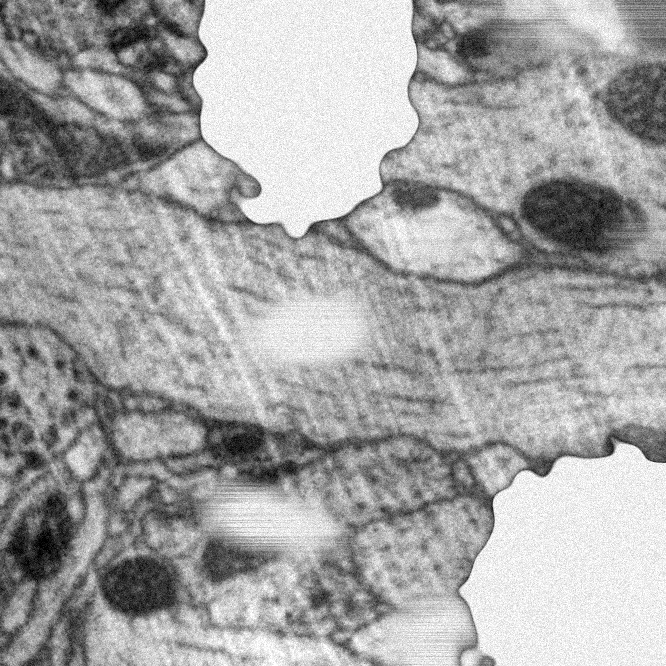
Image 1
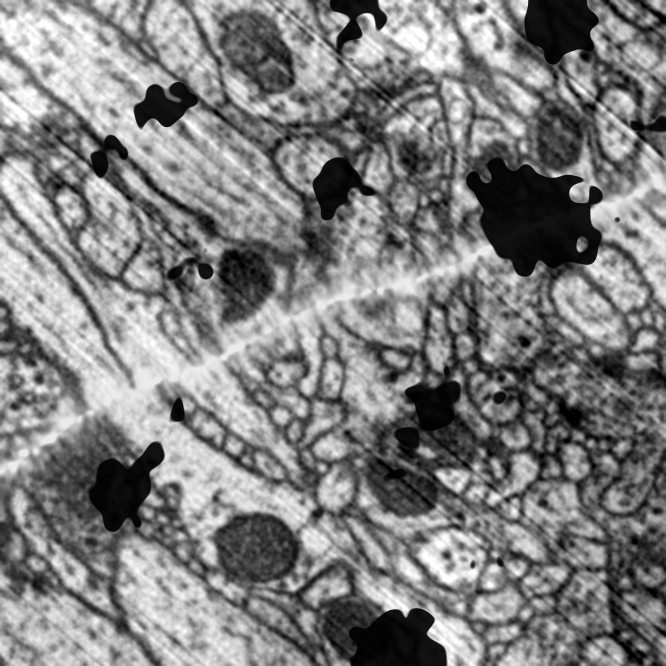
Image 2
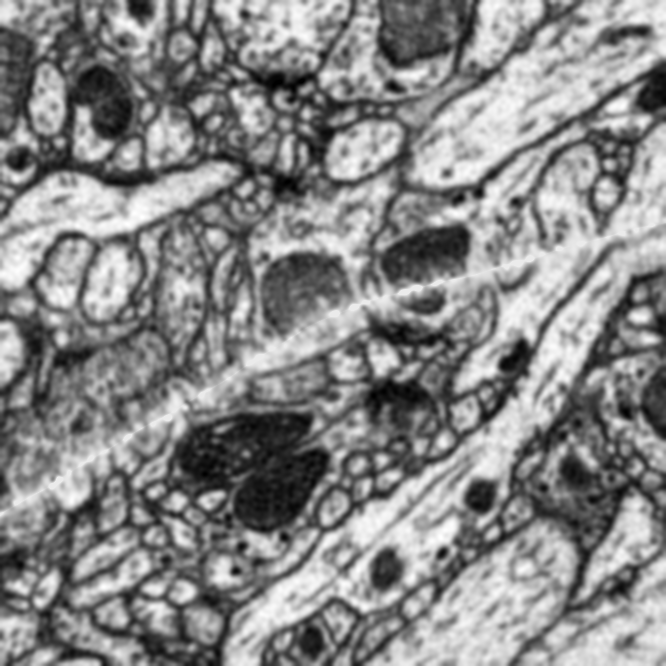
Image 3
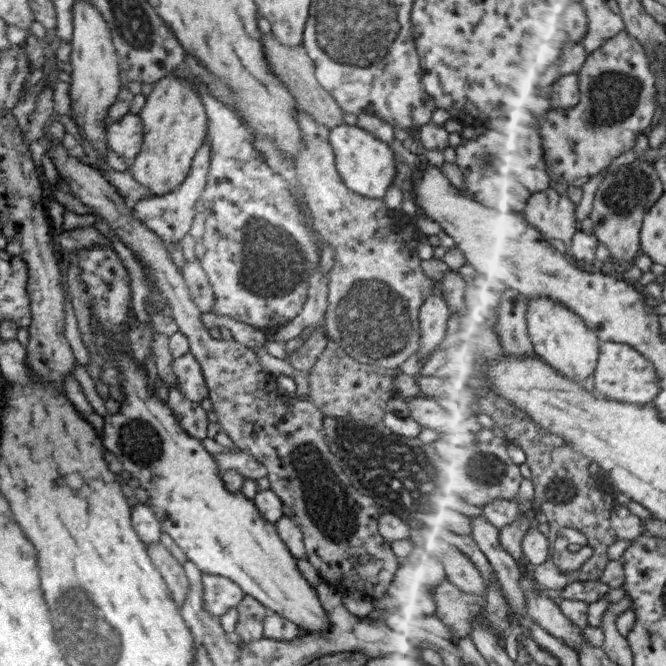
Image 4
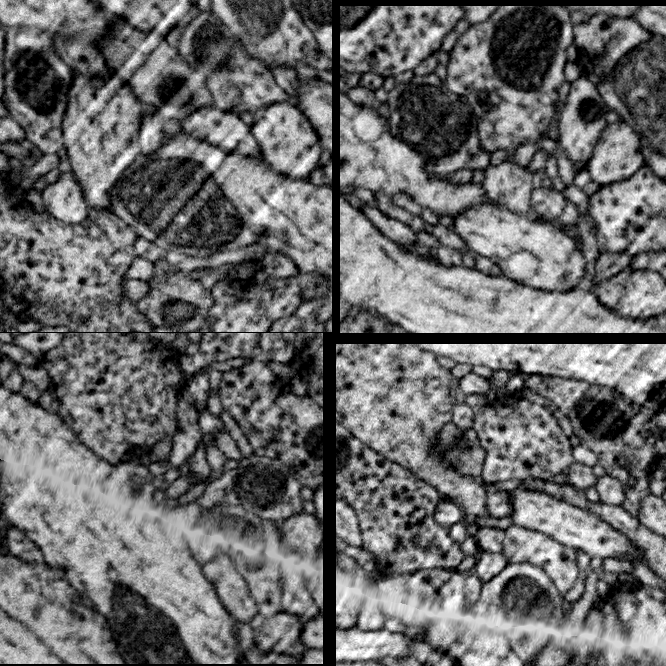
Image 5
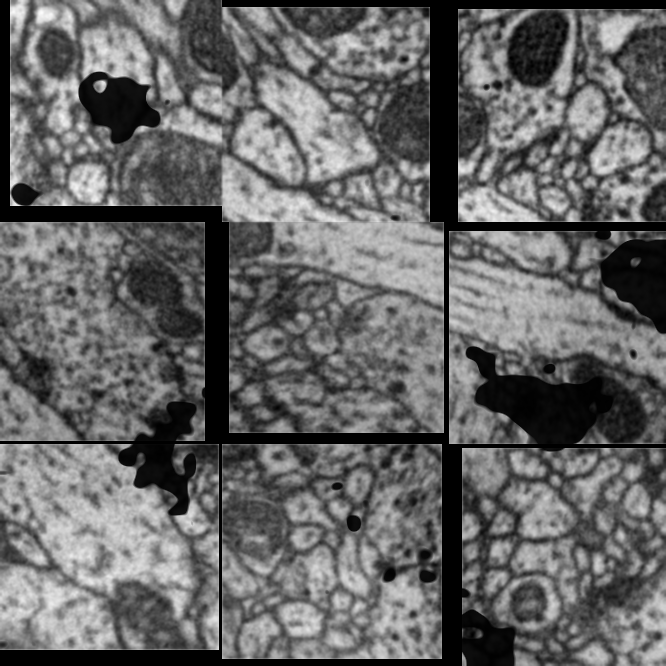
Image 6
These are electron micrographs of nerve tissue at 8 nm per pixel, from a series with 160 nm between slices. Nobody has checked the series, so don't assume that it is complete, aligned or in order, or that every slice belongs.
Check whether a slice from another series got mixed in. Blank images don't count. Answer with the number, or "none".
1

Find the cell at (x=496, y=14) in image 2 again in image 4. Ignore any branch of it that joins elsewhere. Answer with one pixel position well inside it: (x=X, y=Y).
(x=604, y=19)

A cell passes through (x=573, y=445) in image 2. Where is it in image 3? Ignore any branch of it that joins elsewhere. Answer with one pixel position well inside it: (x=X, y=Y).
(x=75, y=493)

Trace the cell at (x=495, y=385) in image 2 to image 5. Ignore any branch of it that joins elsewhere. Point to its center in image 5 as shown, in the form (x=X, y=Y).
(x=521, y=440)

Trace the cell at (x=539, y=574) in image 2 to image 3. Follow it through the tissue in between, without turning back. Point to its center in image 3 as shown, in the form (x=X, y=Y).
(x=162, y=618)

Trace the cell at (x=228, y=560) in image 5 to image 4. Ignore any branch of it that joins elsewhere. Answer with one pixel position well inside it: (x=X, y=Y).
(x=174, y=573)

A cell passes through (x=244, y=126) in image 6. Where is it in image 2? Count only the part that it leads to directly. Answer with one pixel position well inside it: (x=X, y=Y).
(x=314, y=167)

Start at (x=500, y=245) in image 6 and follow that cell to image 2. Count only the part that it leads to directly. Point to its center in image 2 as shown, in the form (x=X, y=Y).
(x=576, y=299)

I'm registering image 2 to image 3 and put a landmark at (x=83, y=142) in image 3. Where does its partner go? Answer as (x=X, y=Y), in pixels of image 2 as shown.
(x=579, y=171)

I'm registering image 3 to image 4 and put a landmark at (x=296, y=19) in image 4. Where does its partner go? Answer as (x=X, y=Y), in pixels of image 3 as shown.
(x=482, y=31)

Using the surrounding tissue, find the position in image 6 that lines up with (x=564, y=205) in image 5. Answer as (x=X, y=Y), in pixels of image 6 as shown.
(x=572, y=194)

